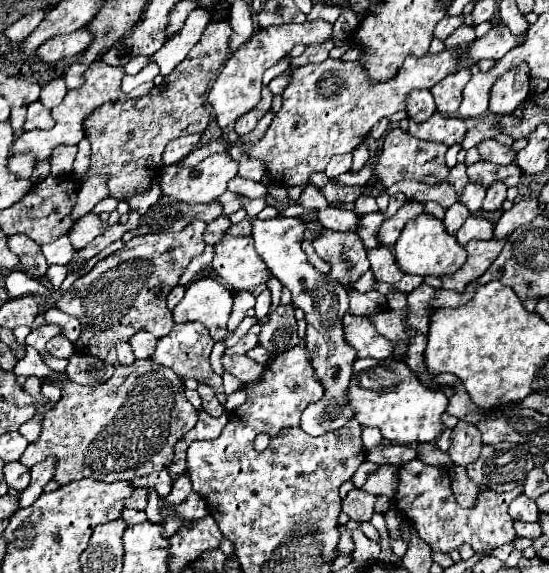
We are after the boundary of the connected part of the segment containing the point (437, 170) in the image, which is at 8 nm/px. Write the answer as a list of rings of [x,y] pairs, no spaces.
[[[391,129],[385,135],[383,141],[383,151],[377,157],[375,169],[373,169],[373,177],[385,185],[391,187],[393,183],[399,183],[403,179],[411,179],[411,181],[423,181],[423,177],[427,175],[435,175],[439,181],[445,181],[445,177],[449,175],[449,167],[445,165],[445,153],[449,147],[445,147],[443,143],[433,143],[433,141],[421,141],[413,135],[409,135],[407,131],[401,129]]]

